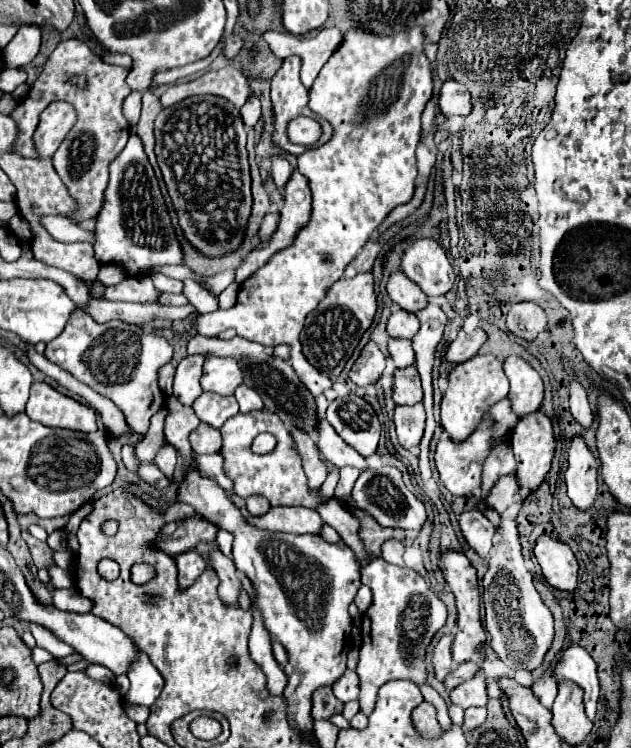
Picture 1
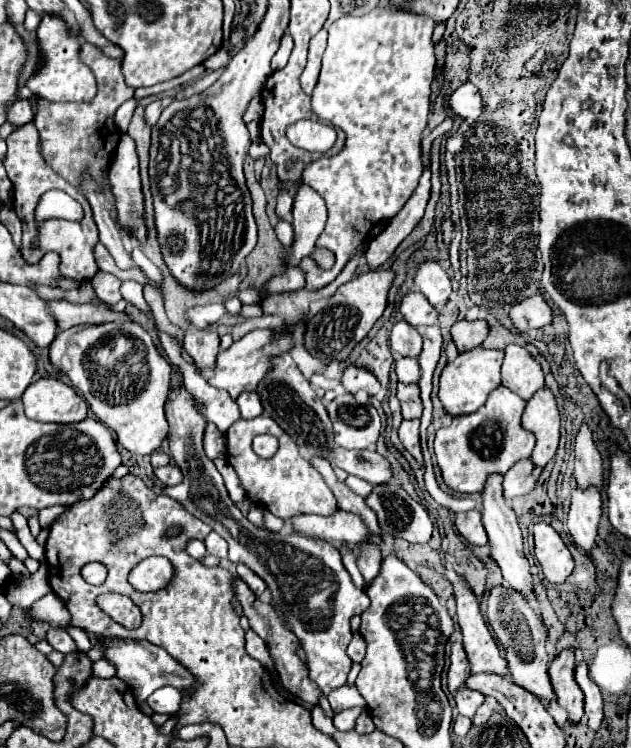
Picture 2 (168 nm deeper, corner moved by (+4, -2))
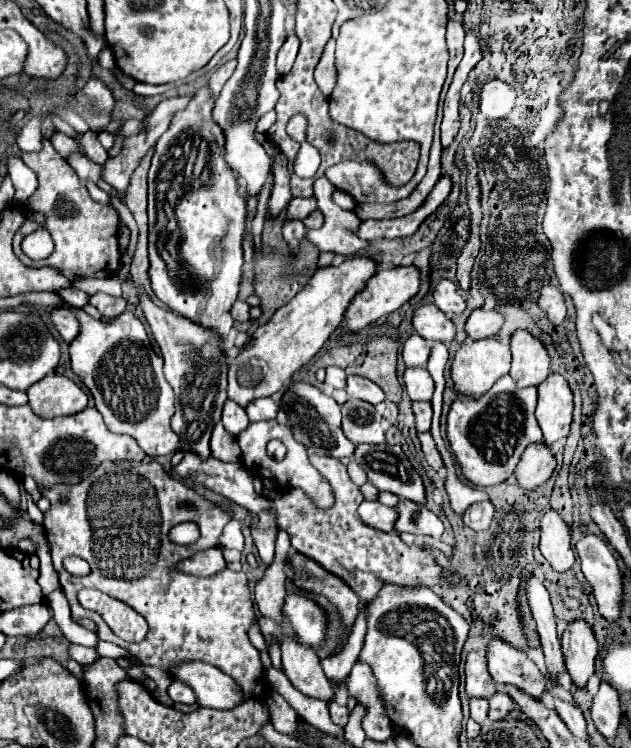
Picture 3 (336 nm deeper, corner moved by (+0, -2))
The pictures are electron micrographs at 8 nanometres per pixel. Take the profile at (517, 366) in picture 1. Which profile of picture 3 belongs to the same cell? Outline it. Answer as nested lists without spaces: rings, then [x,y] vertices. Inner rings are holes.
[[[518,329],[512,335],[510,347],[512,347],[510,375],[512,379],[516,379],[516,387],[536,387],[550,375],[550,357],[546,353],[546,347],[528,331]]]

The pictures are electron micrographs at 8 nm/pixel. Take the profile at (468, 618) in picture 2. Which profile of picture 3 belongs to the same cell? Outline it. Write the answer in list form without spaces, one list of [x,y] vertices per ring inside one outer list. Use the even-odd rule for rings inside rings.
[[[500,637],[488,641],[488,671],[496,683],[510,683],[522,689],[532,697],[540,697],[544,693],[544,677],[538,667],[526,657],[524,651],[512,647]]]

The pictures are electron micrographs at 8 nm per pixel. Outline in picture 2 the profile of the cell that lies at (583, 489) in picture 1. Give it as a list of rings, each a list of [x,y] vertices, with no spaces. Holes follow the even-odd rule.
[[[574,489],[568,513],[568,529],[576,547],[580,547],[586,557],[592,557],[590,551],[596,545],[600,515],[602,515],[602,501],[596,489],[588,491]]]

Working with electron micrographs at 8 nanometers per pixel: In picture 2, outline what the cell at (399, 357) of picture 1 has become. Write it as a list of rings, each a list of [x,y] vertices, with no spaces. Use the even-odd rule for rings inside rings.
[[[398,359],[396,361],[396,375],[400,383],[418,383],[420,381],[420,367],[416,359]]]

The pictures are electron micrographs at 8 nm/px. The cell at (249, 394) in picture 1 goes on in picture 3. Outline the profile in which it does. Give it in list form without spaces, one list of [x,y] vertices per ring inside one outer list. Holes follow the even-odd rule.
[[[268,397],[268,399],[254,399],[246,407],[246,413],[248,413],[252,423],[254,421],[264,421],[264,419],[274,419],[276,411],[278,411],[278,405],[276,405],[276,401],[272,397]]]

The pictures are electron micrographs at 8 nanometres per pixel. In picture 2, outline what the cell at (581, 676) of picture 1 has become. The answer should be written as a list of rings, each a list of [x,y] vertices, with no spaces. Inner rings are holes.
[[[580,661],[578,667],[576,667],[576,681],[586,695],[584,711],[586,711],[586,717],[588,717],[588,727],[592,731],[598,731],[600,723],[604,719],[604,701],[602,701],[600,689],[596,687],[596,683],[592,683],[592,679],[588,675],[588,667],[586,667],[584,661]]]

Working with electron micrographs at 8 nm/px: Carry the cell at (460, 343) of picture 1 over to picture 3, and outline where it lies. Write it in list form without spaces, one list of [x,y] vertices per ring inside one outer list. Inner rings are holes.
[[[476,309],[476,311],[472,311],[472,315],[466,321],[466,333],[474,341],[488,339],[488,337],[494,337],[498,333],[502,323],[504,323],[504,317],[500,313]]]

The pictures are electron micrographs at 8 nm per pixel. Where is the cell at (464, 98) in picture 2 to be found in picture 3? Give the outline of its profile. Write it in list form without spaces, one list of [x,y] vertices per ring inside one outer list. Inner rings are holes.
[[[492,79],[480,87],[478,111],[486,119],[502,119],[512,111],[514,99],[516,99],[516,93],[510,85],[498,79]]]

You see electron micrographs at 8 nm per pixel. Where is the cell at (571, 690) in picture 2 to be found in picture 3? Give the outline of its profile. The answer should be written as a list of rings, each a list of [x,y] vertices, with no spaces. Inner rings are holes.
[[[574,621],[562,635],[564,665],[578,689],[584,689],[590,675],[594,673],[594,659],[598,655],[598,643],[592,629],[582,621]]]

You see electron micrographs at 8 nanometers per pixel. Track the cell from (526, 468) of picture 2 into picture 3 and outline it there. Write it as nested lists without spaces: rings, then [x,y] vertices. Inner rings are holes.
[[[532,443],[520,457],[514,475],[522,489],[534,489],[550,479],[554,467],[556,459],[552,451],[544,443]]]

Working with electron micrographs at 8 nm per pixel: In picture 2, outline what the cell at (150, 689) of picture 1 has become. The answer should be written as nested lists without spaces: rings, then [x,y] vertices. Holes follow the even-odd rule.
[[[160,687],[148,697],[148,703],[156,713],[178,713],[182,695],[174,687]]]

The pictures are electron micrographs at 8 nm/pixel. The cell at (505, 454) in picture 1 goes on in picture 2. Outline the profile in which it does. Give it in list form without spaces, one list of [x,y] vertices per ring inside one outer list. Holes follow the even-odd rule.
[[[490,475],[488,483],[484,487],[482,493],[482,521],[488,533],[488,541],[490,541],[490,549],[492,549],[492,557],[496,559],[496,563],[502,569],[504,581],[510,589],[522,593],[528,601],[534,595],[534,585],[532,585],[532,573],[530,573],[530,563],[524,557],[522,551],[522,531],[518,527],[516,515],[514,511],[506,505],[504,495],[502,495],[502,477],[500,475]]]

